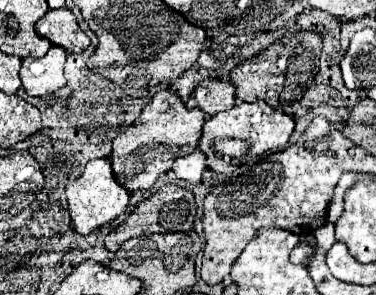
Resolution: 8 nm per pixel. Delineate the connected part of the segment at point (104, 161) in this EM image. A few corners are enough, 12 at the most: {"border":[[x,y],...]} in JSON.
{"border":[[108,158],[66,186],[72,230],[90,234],[126,212]]}

